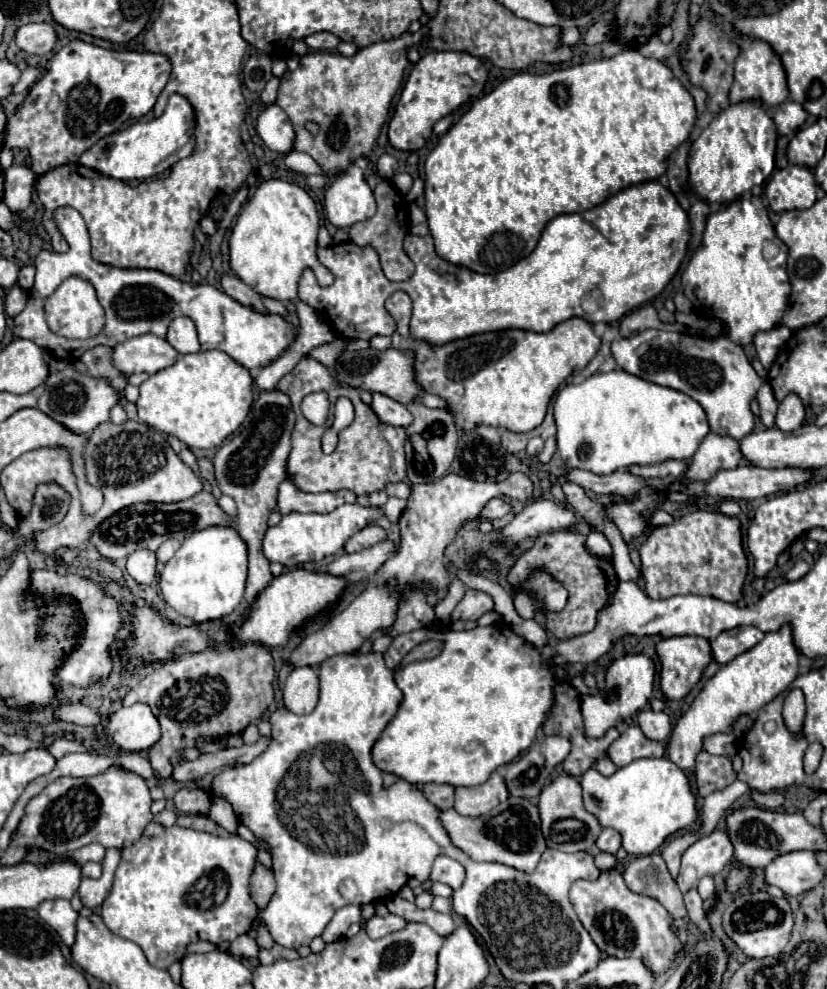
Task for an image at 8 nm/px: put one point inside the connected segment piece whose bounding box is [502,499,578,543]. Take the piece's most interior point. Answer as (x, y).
(542, 516)

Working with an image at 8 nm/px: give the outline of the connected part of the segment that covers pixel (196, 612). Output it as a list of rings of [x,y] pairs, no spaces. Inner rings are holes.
[[[208,527],[192,533],[164,565],[160,591],[168,605],[192,621],[222,619],[240,607],[248,573],[248,547],[234,527]]]

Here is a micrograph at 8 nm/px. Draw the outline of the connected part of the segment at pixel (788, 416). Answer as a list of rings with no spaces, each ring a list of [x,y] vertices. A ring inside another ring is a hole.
[[[790,393],[784,397],[784,401],[778,405],[778,415],[776,415],[776,427],[780,431],[794,431],[804,423],[804,403],[796,393]]]

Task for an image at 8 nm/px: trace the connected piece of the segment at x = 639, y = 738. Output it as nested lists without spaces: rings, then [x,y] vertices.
[[[630,725],[608,747],[608,757],[610,757],[610,761],[616,767],[624,767],[624,765],[632,763],[634,759],[642,759],[642,757],[662,757],[662,755],[664,755],[664,745],[658,743],[658,741],[650,741],[648,737],[644,737],[638,725]]]

